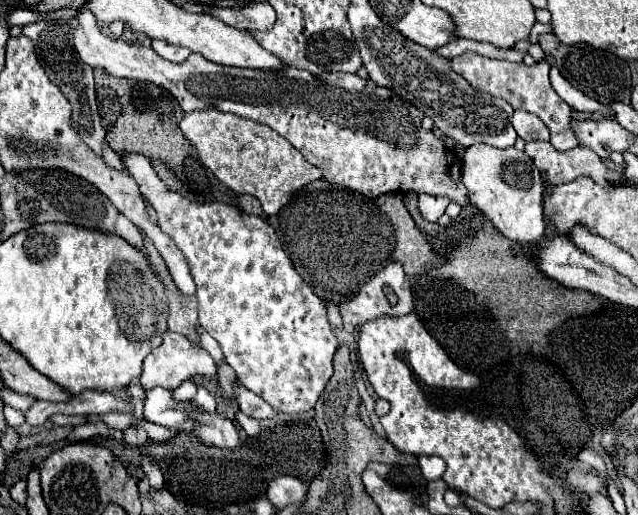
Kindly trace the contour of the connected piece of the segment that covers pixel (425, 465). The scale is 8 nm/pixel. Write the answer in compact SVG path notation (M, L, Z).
M423 455L423 457L419 457L419 467L421 467L421 473L427 481L441 479L443 473L445 473L445 461L441 457Z

